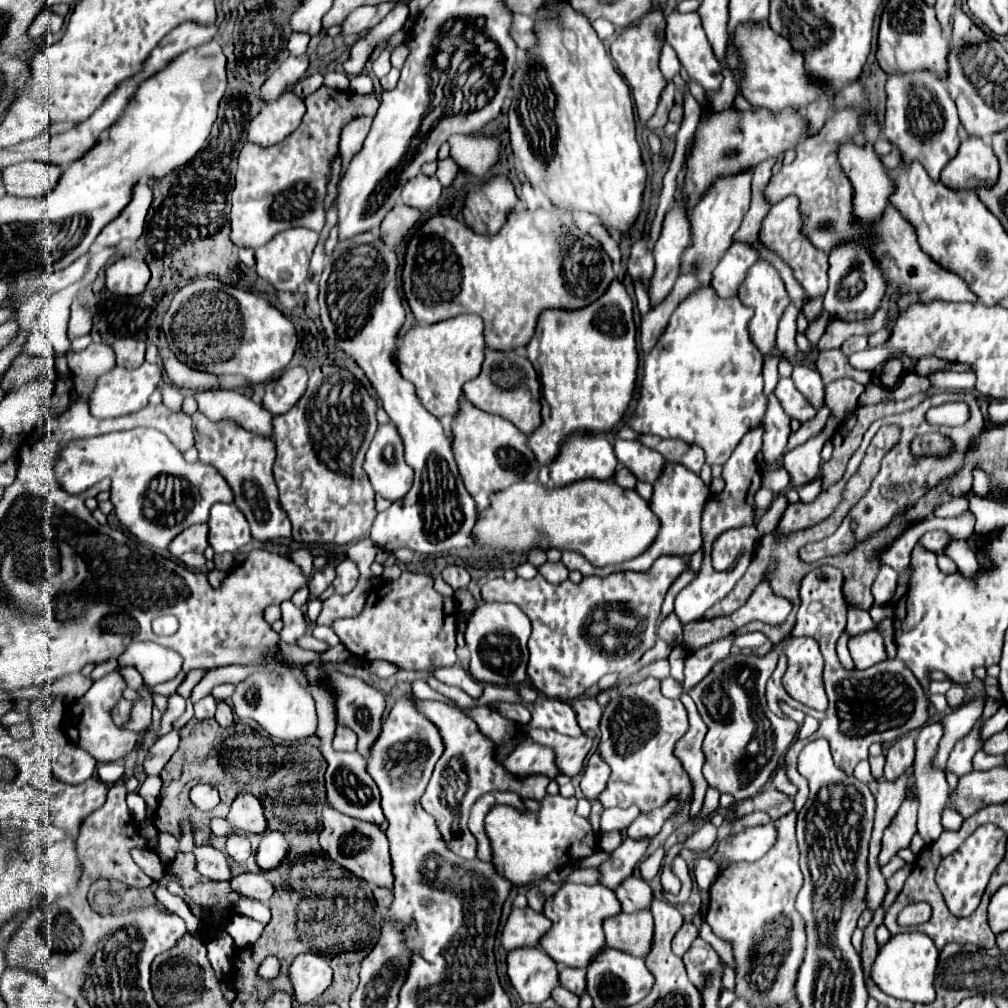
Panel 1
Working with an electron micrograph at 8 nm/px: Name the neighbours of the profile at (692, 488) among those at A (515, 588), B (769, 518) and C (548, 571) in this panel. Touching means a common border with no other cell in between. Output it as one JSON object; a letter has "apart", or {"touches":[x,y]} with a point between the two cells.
{"A":{"touches":[637,570]},"B":"apart","C":{"touches":[565,566]}}

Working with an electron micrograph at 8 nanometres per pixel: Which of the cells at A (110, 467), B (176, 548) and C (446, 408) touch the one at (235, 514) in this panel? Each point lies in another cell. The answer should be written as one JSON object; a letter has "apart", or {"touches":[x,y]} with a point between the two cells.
{"A":{"touches":[214,504]},"B":{"touches":[207,533]},"C":"apart"}

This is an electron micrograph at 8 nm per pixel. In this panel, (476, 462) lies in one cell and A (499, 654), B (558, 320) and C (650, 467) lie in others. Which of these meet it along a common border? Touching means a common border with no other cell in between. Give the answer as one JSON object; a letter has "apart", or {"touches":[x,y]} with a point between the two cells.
{"A":"apart","B":{"touches":[531,451]},"C":"apart"}

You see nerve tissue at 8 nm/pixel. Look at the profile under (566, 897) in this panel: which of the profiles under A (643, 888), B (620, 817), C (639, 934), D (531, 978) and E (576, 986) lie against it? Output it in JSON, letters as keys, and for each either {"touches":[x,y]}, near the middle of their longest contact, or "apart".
{"A":{"touches":[617,899]},"B":"apart","C":{"touches":[603,929]},"D":{"touches":[548,954]},"E":{"touches":[571,967]}}

